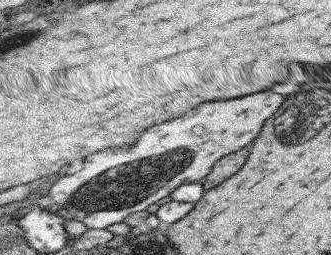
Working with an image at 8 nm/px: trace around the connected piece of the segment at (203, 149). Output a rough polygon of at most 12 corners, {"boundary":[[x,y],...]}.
{"boundary":[[204,103],[53,179],[66,220],[106,229],[203,181],[282,105]]}

